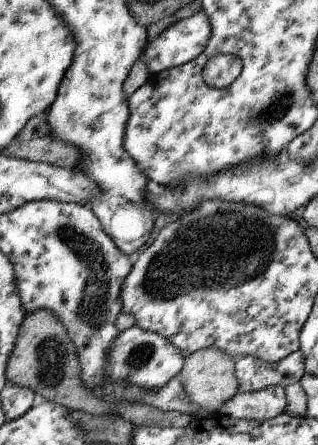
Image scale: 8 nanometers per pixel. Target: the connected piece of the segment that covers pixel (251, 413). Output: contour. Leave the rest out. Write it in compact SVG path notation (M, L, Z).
M269 386L264 390L241 392L217 411L221 416L235 419L264 421L287 410L287 389Z

